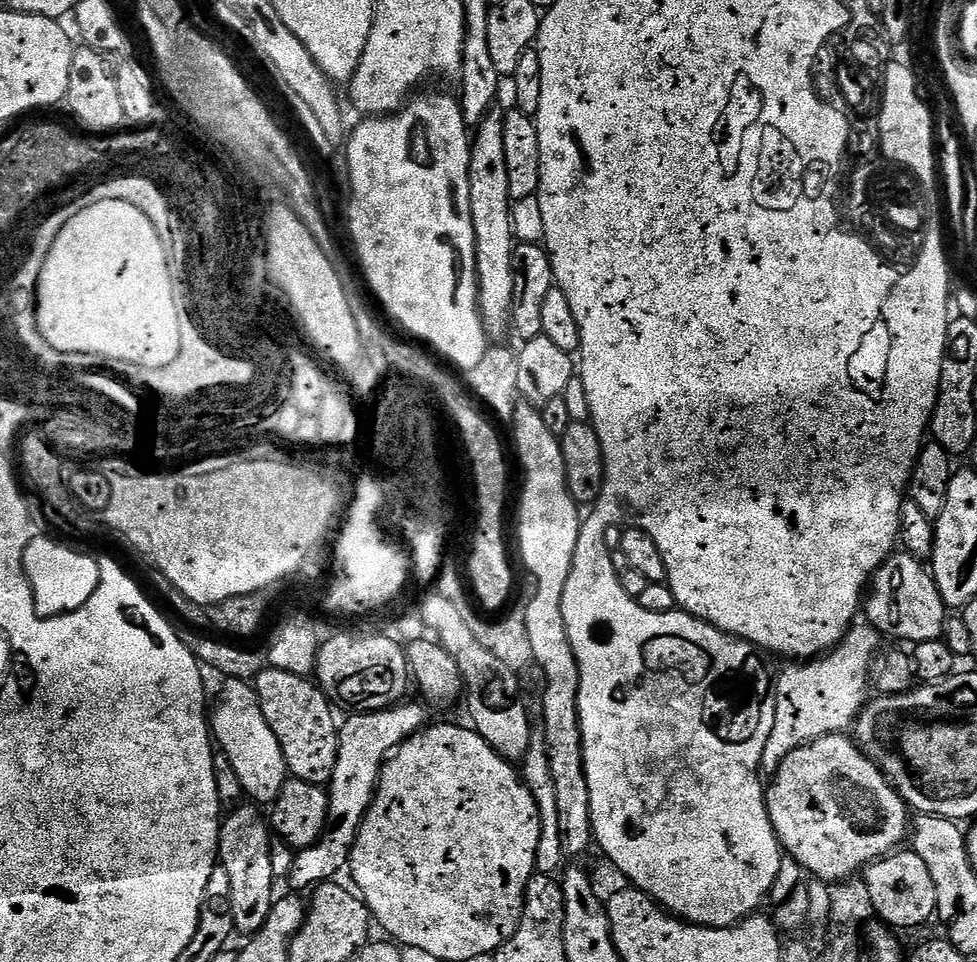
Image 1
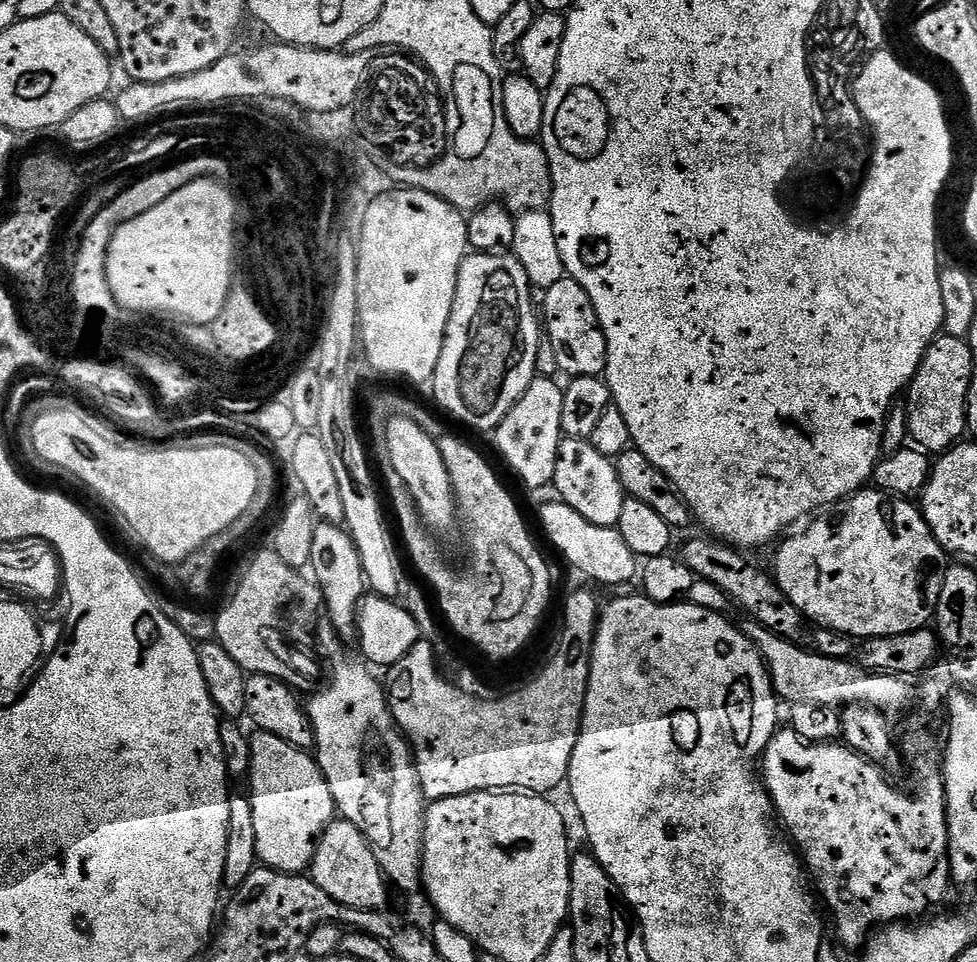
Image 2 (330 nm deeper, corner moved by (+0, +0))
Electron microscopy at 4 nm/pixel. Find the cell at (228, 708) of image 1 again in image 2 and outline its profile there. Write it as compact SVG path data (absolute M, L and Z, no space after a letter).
M257 731L255 735L251 737L250 799L254 810L256 855L263 867L273 868L275 872L303 873L312 863L317 841L337 815L336 803L330 794L326 778L320 772L320 765L305 749L282 742L282 738L269 732Z

